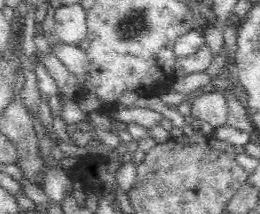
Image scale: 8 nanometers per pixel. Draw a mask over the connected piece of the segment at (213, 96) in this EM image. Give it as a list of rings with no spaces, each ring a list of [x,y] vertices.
[[[210,90],[195,94],[192,117],[202,126],[217,128],[227,124],[229,109],[222,95]]]

